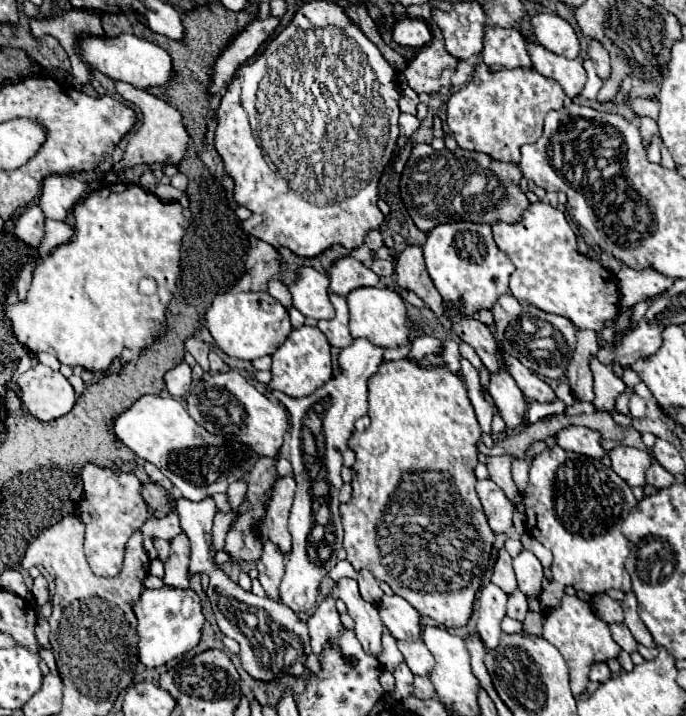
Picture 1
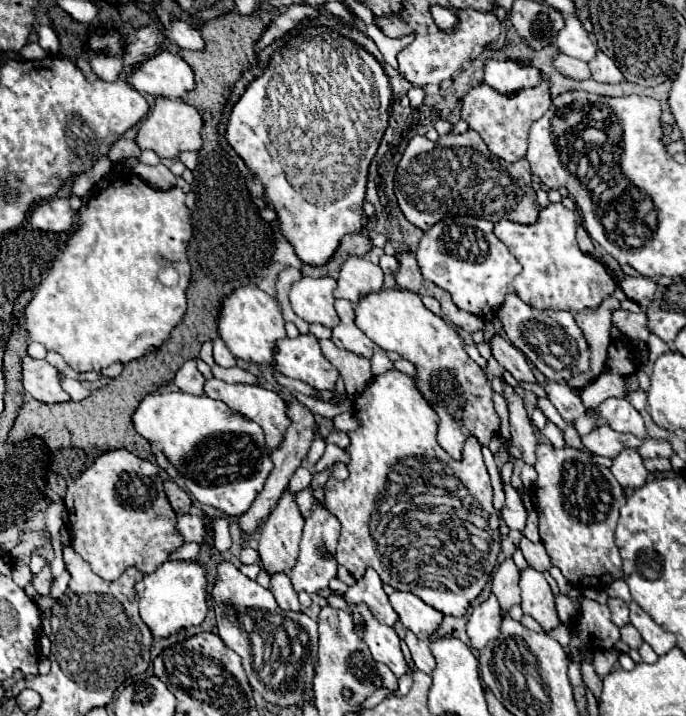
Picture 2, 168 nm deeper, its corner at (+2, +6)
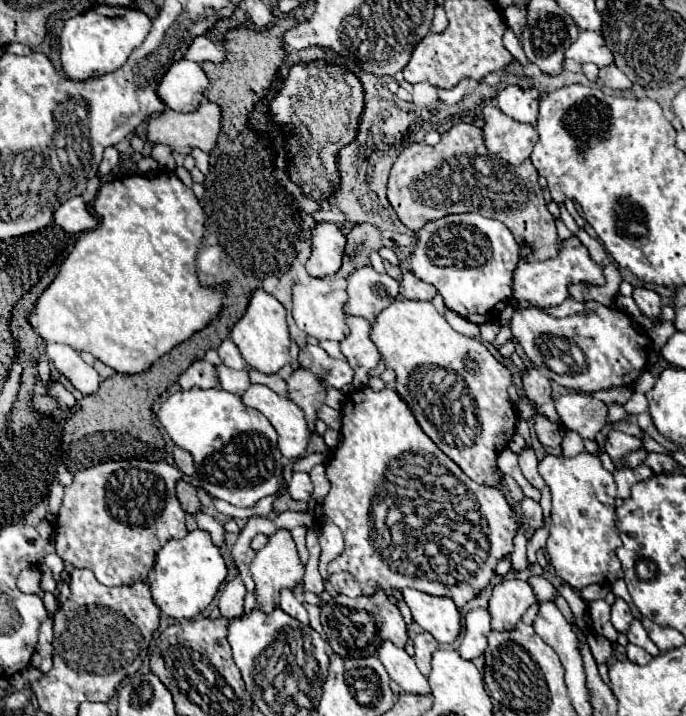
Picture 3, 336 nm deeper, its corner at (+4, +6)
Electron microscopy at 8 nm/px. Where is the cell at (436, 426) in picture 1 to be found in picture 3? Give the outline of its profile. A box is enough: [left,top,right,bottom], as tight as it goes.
[323,389,519,609]

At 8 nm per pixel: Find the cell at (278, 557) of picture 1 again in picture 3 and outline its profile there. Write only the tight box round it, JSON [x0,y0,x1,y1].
[279,589,309,625]

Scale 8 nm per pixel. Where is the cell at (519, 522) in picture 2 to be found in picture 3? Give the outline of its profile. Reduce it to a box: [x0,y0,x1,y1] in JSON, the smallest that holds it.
[519,497,543,529]

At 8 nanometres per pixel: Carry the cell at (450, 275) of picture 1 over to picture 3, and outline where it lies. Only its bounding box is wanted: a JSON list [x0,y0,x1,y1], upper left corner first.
[411,213,517,325]

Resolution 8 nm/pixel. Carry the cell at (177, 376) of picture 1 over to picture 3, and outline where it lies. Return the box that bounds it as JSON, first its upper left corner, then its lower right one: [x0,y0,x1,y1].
[179,361,219,389]

